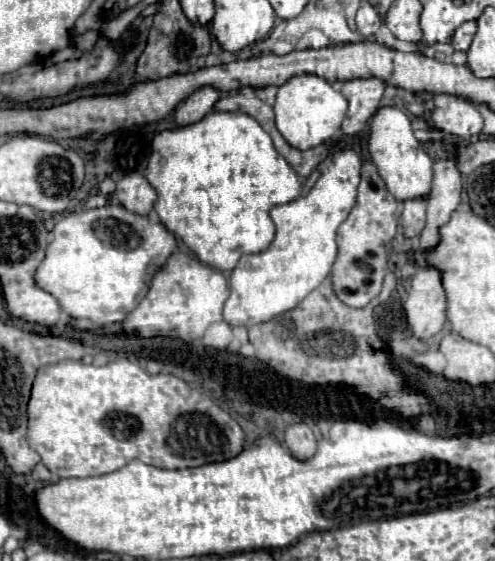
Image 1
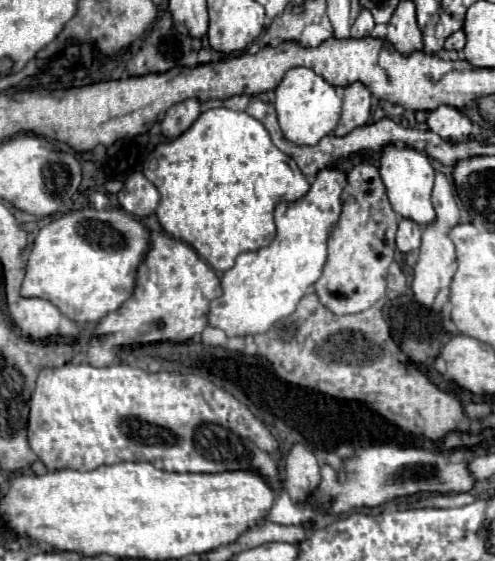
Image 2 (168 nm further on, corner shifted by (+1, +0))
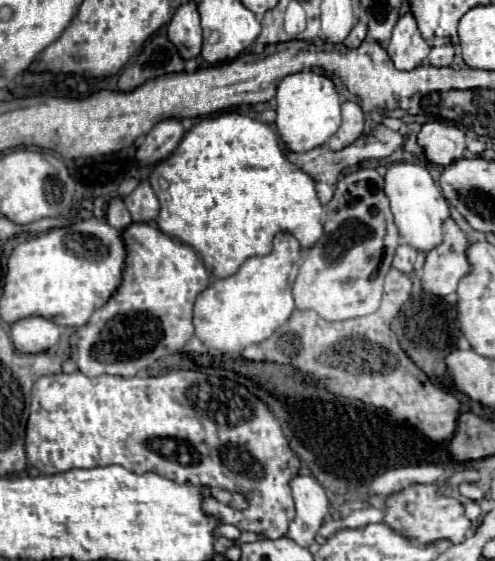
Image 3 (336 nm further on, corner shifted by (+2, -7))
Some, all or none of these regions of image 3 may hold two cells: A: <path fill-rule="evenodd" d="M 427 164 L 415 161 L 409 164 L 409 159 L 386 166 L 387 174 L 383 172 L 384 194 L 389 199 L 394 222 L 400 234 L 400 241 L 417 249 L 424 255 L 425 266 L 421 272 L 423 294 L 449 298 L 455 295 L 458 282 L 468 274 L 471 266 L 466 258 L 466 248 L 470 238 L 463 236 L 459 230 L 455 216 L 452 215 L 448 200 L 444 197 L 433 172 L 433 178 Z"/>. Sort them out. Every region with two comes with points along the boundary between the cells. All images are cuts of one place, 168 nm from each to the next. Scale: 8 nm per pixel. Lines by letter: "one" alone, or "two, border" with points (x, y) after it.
A: two, border (452, 215), (442, 222), (441, 241), (423, 254)

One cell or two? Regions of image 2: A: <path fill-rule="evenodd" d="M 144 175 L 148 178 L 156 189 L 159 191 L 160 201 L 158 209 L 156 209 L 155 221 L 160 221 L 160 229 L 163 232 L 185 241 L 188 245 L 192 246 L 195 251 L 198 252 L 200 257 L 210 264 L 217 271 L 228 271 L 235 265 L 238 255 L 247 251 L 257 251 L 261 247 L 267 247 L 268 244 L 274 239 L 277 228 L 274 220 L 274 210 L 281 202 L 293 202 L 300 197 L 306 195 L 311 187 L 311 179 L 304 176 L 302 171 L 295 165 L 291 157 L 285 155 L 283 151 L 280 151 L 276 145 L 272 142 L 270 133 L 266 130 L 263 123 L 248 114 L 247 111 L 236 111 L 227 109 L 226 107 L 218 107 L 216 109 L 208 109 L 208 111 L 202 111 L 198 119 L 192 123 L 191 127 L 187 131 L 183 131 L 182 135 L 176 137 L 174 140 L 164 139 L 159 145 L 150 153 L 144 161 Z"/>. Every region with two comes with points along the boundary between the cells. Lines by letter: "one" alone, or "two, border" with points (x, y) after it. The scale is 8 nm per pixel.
A: one

